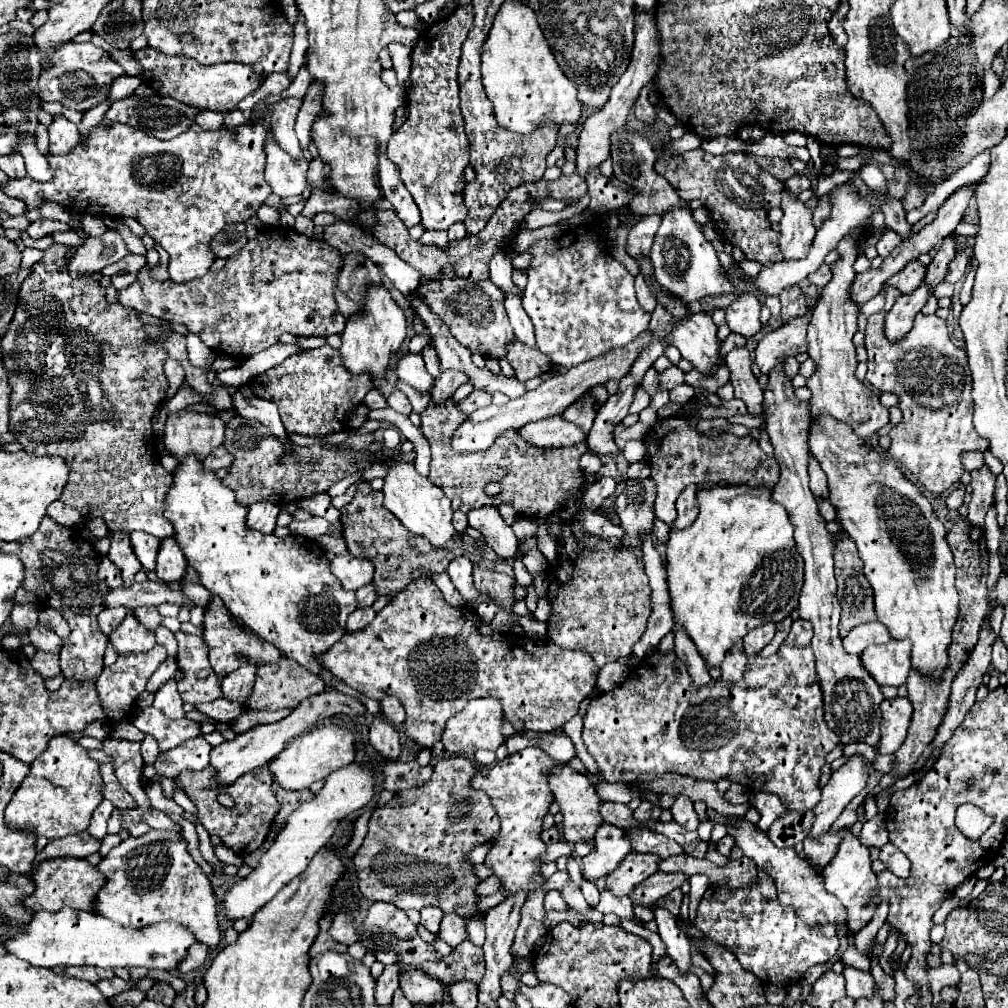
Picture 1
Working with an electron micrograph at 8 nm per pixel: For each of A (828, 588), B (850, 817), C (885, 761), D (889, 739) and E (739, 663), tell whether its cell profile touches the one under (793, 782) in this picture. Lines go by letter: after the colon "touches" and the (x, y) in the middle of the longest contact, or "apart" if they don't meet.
A: touches (818, 679)
B: apart
C: apart
D: apart
E: touches (742, 675)

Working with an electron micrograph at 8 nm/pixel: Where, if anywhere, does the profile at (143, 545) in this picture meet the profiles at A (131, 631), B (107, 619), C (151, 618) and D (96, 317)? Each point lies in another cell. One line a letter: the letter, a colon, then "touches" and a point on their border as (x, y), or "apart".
A: apart
B: apart
C: apart
D: touches (147, 533)

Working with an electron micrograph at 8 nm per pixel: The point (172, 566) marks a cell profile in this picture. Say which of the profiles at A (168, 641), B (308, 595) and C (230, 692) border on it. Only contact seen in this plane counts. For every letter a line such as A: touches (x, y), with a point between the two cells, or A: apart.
A: apart
B: touches (181, 550)
C: apart

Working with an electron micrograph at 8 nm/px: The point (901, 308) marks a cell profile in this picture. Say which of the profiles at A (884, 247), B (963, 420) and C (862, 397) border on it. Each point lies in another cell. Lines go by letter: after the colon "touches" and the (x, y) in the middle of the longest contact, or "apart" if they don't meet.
A: apart
B: touches (884, 324)
C: apart

